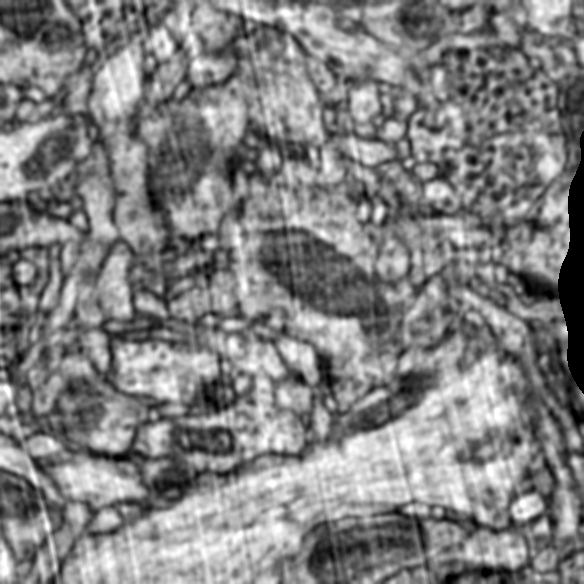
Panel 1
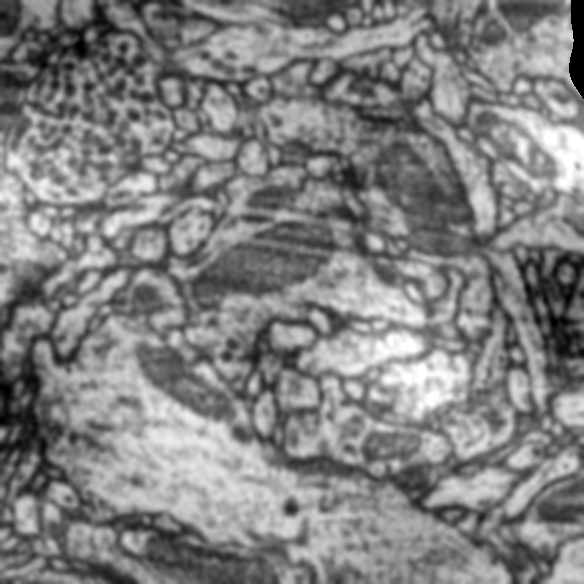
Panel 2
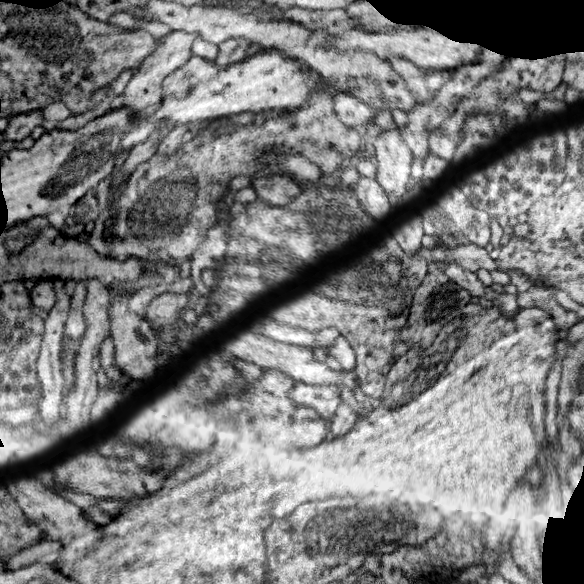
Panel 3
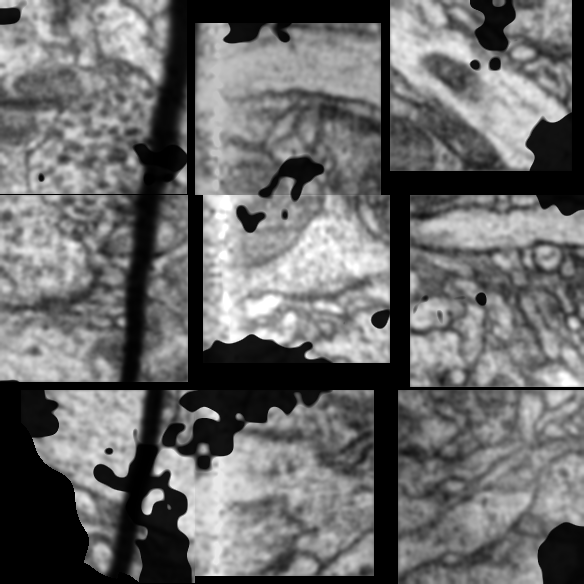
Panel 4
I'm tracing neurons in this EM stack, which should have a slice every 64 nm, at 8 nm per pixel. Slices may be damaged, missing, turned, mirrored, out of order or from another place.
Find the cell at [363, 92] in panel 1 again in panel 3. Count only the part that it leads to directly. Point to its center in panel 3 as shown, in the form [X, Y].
[393, 159]

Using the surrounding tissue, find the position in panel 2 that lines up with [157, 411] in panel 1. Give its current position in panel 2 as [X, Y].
[433, 420]

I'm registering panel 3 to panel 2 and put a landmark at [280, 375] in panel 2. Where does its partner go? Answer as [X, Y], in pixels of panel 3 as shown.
[330, 382]

